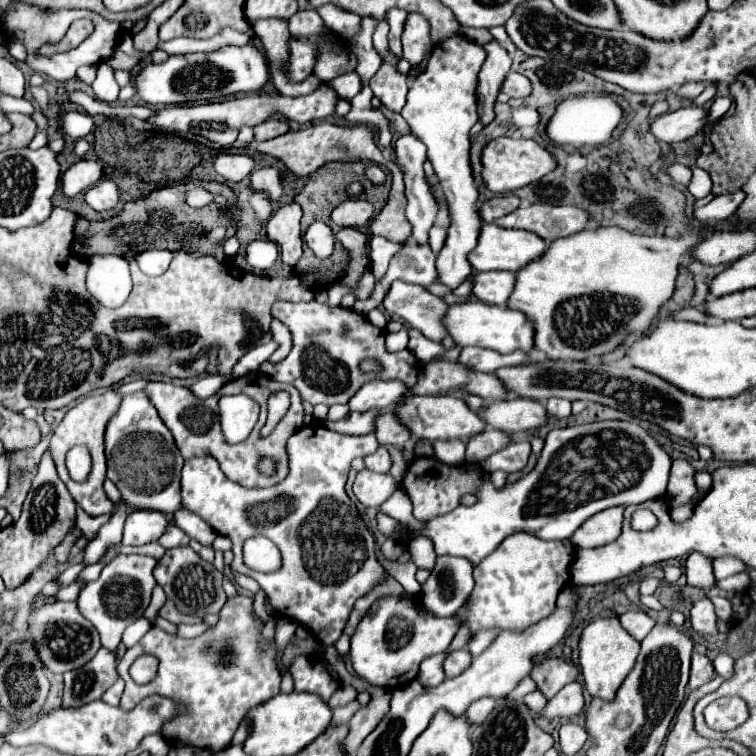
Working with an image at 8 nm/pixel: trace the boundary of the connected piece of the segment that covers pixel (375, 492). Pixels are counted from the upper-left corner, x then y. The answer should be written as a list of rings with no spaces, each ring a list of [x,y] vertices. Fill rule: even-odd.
[[[367,469],[359,471],[353,483],[353,493],[365,507],[381,507],[395,489],[395,479],[389,473],[383,475]]]

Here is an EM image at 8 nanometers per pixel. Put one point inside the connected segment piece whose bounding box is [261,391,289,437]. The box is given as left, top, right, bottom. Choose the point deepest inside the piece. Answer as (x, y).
(278, 402)

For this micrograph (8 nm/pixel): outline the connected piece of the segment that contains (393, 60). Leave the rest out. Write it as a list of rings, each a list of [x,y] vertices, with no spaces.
[[[381,21],[373,33],[373,45],[375,45],[375,51],[379,53],[379,57],[383,59],[383,63],[391,63],[391,65],[397,65],[399,63],[399,57],[391,53],[389,49],[389,41],[387,41],[387,33],[389,33],[389,25],[385,21]]]

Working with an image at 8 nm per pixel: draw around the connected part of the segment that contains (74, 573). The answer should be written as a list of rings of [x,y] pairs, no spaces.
[[[79,563],[67,568],[64,572],[58,577],[61,587],[67,586],[75,581],[78,577],[78,574],[85,568],[83,563]]]

